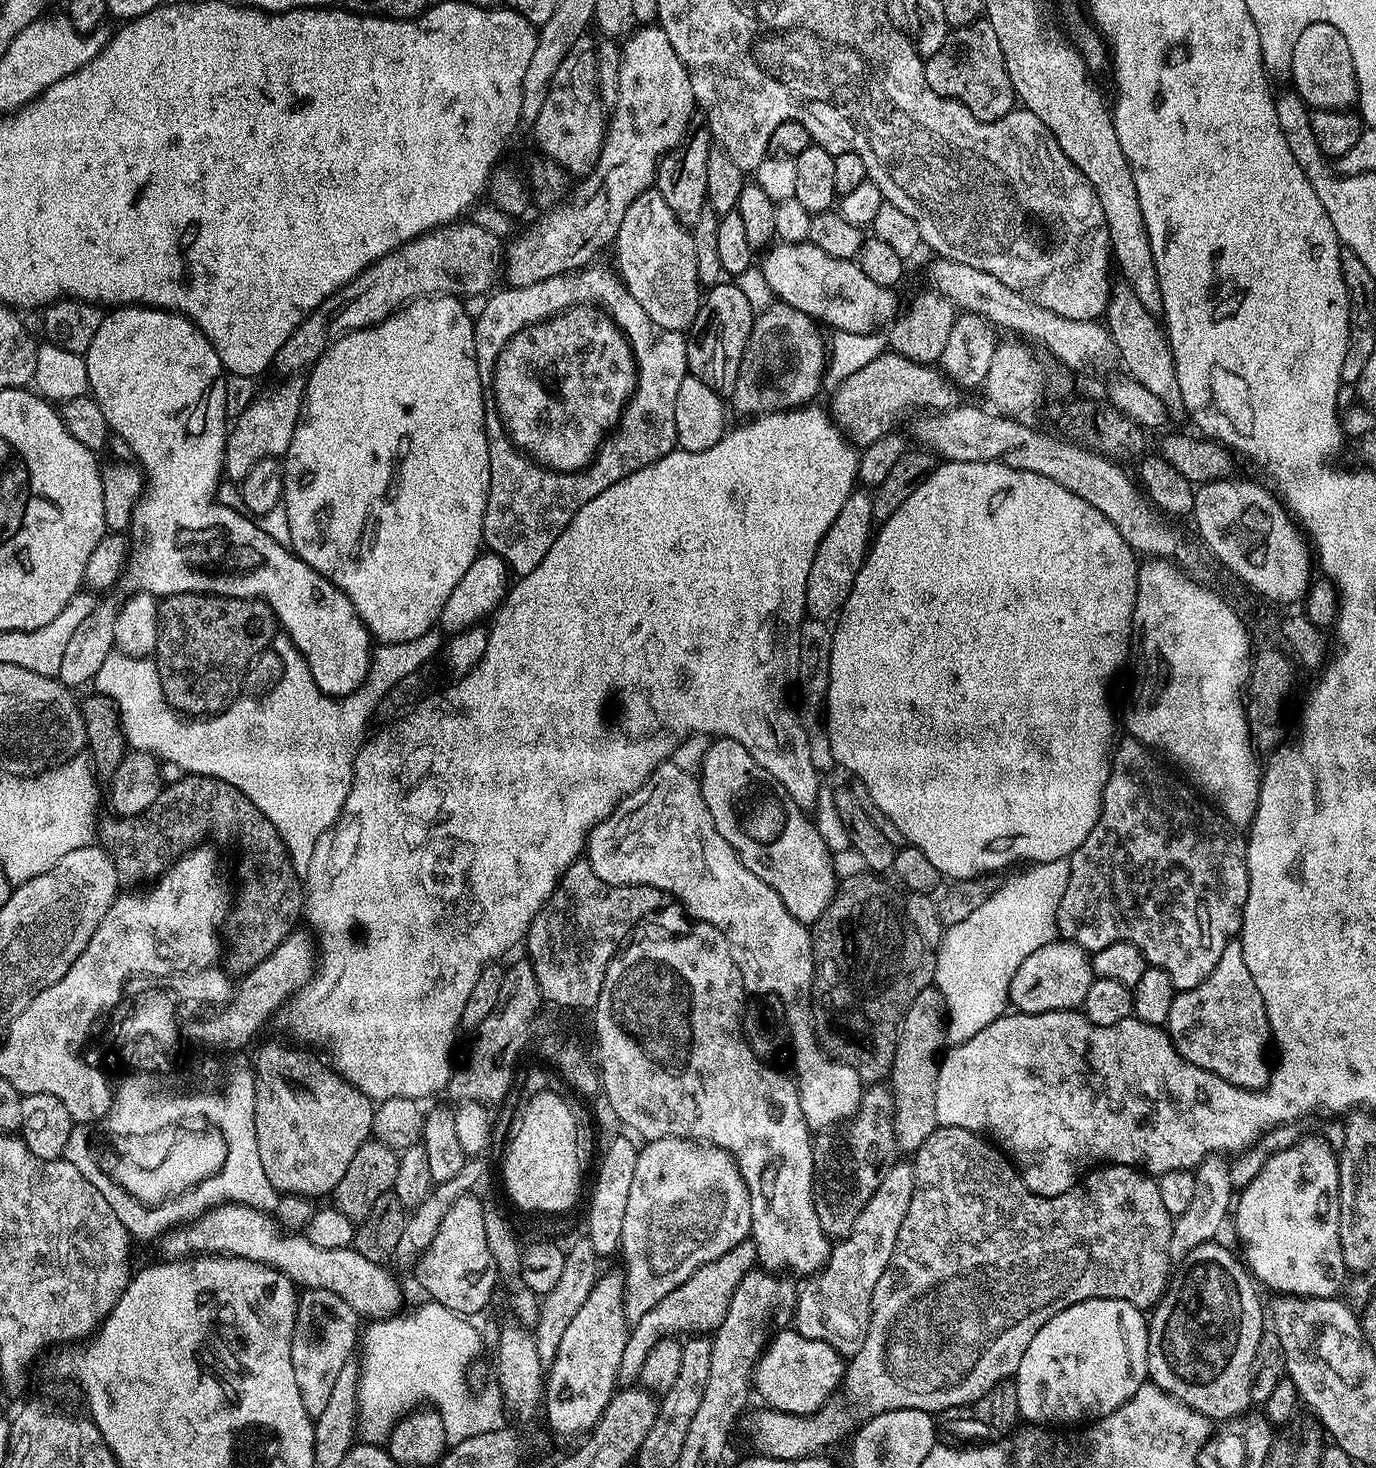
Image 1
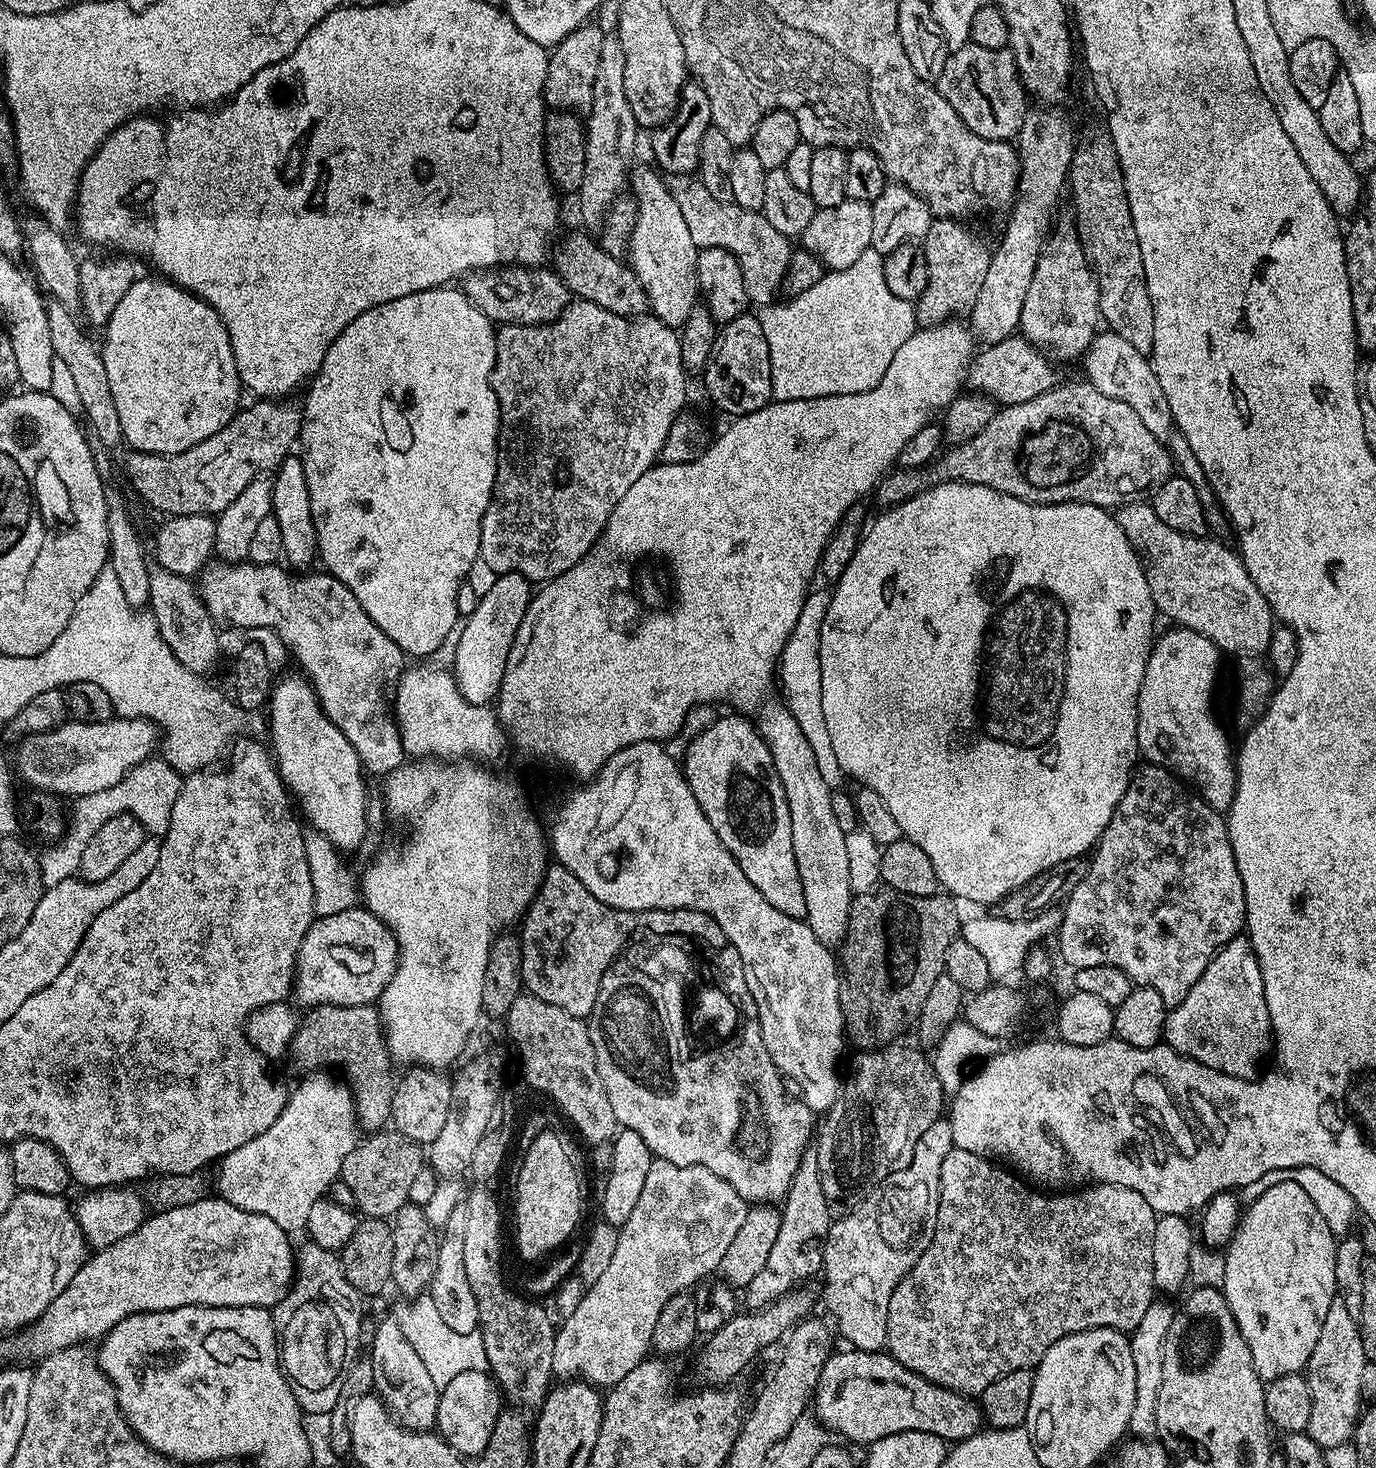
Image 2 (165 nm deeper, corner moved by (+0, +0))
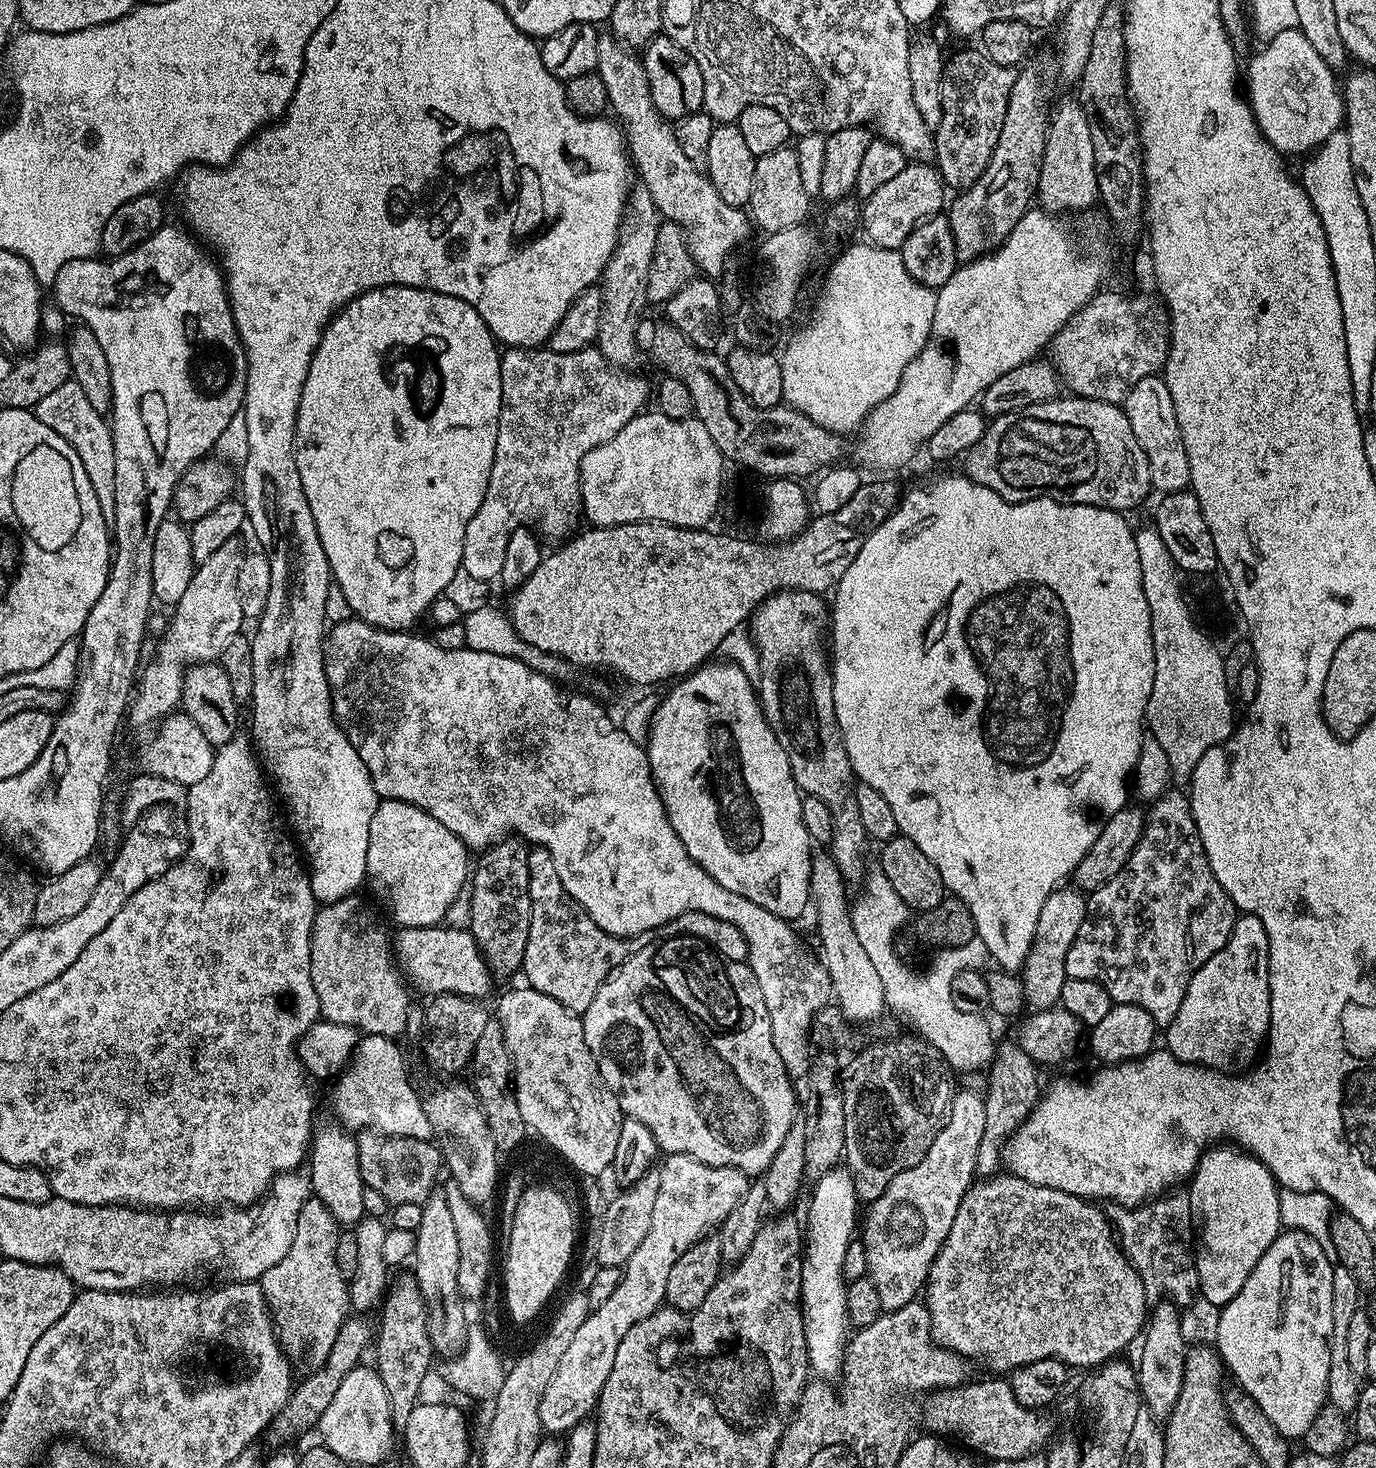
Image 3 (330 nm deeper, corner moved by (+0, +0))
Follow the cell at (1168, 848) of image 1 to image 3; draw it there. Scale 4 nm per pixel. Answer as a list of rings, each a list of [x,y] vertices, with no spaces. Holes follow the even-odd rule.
[[[1168,790],[1164,795],[1151,801],[1146,812],[1144,830],[1140,833],[1140,840],[1130,854],[1126,866],[1122,866],[1122,870],[1118,870],[1118,874],[1114,874],[1114,878],[1110,878],[1110,882],[1106,882],[1087,897],[1086,918],[1082,922],[1082,927],[1078,929],[1078,938],[1074,938],[1074,946],[1070,946],[1070,954],[1066,954],[1066,974],[1069,980],[1085,979],[1086,982],[1098,982],[1108,991],[1113,1002],[1141,1007],[1142,1010],[1146,1010],[1147,1014],[1150,1014],[1150,1018],[1157,1026],[1167,1026],[1174,1018],[1174,1014],[1178,1014],[1178,1006],[1182,1006],[1182,998],[1186,998],[1186,986],[1190,986],[1190,978],[1194,978],[1198,969],[1211,956],[1218,954],[1218,950],[1222,950],[1222,946],[1226,946],[1238,915],[1236,905],[1232,903],[1226,890],[1222,890],[1218,878],[1214,878],[1214,870],[1210,870],[1210,862],[1206,858],[1202,838],[1198,838],[1198,826],[1194,822],[1191,799],[1185,793],[1183,796],[1182,793],[1174,791]]]

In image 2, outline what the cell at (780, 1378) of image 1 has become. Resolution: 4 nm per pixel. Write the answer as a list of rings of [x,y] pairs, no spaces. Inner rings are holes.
[[[833,1351],[832,1355],[828,1357],[828,1361],[822,1366],[820,1378],[816,1381],[814,1389],[814,1408],[816,1404],[817,1412],[815,1415],[824,1427],[829,1428],[834,1434],[839,1434],[845,1441],[851,1442],[853,1445],[867,1446],[878,1442],[878,1438],[886,1438],[890,1434],[918,1430],[926,1434],[934,1434],[945,1442],[959,1442],[969,1440],[971,1436],[977,1435],[981,1431],[982,1413],[979,1403],[973,1397],[943,1388],[914,1374],[906,1366],[902,1366],[902,1362],[889,1356],[887,1351],[847,1351]]]

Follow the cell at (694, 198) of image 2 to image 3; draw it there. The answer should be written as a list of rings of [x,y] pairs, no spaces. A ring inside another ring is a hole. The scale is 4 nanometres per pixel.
[[[611,34],[601,35],[598,42],[596,73],[606,86],[609,109],[613,113],[616,111],[615,119],[622,125],[628,155],[635,171],[638,173],[639,179],[640,176],[644,179],[641,180],[642,187],[650,190],[650,198],[654,198],[654,206],[660,212],[661,217],[665,221],[676,223],[683,230],[695,267],[705,277],[719,277],[725,264],[729,263],[730,257],[740,248],[739,244],[748,236],[749,213],[744,208],[730,206],[730,202],[722,202],[722,198],[718,198],[718,190],[714,190],[707,175],[701,169],[690,166],[690,158],[686,158],[686,154],[682,154],[682,146],[678,146],[675,127],[660,113],[658,106],[654,106],[654,98],[650,98],[650,82],[646,82],[646,70],[641,57],[633,49],[621,44]]]

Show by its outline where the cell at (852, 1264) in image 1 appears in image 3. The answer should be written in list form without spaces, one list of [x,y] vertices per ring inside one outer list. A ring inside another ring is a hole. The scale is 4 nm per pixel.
[[[957,1091],[948,1107],[948,1119],[944,1121],[944,1129],[934,1138],[930,1150],[926,1150],[926,1158],[918,1162],[918,1166],[910,1166],[886,1186],[886,1190],[867,1205],[868,1213],[862,1216],[862,1243],[868,1263],[867,1275],[872,1277],[878,1290],[878,1302],[884,1312],[893,1312],[902,1306],[913,1303],[916,1296],[928,1283],[928,1271],[934,1258],[940,1253],[940,1247],[946,1242],[946,1234],[950,1234],[950,1226],[954,1226],[954,1214],[958,1214],[958,1206],[964,1195],[974,1183],[977,1175],[976,1155],[978,1146],[982,1146],[982,1130],[986,1130],[986,1106],[984,1096],[976,1092]]]

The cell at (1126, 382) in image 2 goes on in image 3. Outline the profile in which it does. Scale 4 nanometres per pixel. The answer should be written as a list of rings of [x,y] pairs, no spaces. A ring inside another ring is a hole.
[[[1159,375],[1142,378],[1130,390],[1122,405],[1130,430],[1150,462],[1152,487],[1157,493],[1185,491],[1190,485],[1190,462],[1186,458],[1186,446],[1182,442],[1182,430],[1178,430],[1178,414],[1174,414],[1174,402],[1170,390]]]

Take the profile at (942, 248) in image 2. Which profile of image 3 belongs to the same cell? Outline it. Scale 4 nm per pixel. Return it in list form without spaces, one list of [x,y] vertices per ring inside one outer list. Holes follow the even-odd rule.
[[[1028,62],[1023,65],[1016,73],[1016,81],[1014,82],[1014,90],[1010,92],[1010,102],[1006,106],[1006,118],[1002,118],[1002,134],[998,134],[998,146],[994,146],[994,154],[990,158],[990,162],[986,166],[986,170],[978,178],[978,182],[971,184],[969,188],[963,189],[959,193],[960,196],[956,201],[949,203],[946,208],[946,215],[950,222],[950,230],[954,234],[954,246],[956,247],[956,259],[960,262],[977,260],[980,256],[987,256],[989,252],[1000,248],[1002,242],[1006,242],[1006,238],[1010,234],[1010,230],[1014,230],[1014,226],[1018,226],[1018,222],[1033,207],[1034,197],[1036,195],[1036,187],[1038,186],[1038,178],[1042,170],[1042,158],[1044,157],[1044,147],[1048,141],[1048,125],[1050,123],[1050,107],[1048,108],[1048,94],[1046,88],[1047,82],[1044,81],[1044,68],[1040,64],[1032,64]]]

